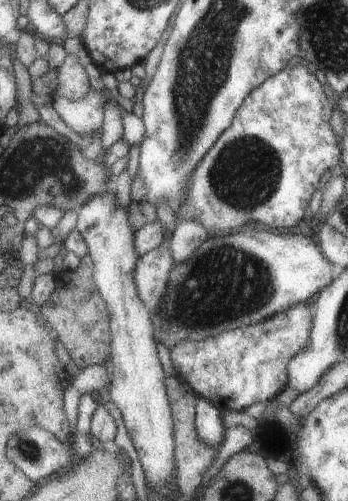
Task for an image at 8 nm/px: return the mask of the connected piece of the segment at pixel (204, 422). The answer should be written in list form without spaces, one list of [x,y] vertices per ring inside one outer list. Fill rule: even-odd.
[[[197,396],[195,398],[194,427],[197,438],[207,448],[217,449],[224,437],[221,410],[208,400]]]

